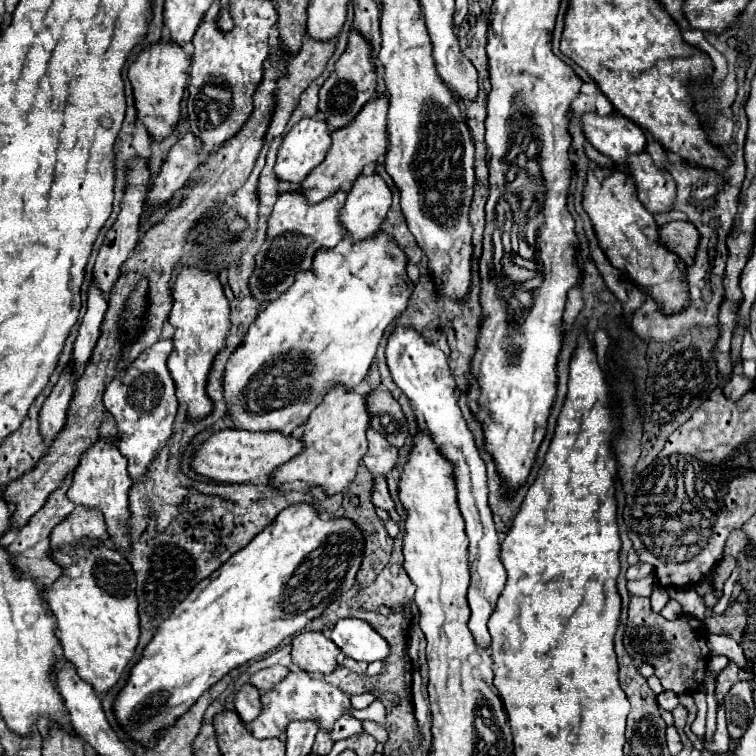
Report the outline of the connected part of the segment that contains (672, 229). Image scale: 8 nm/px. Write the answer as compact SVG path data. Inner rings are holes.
M668 222L660 226L658 232L660 232L660 244L668 246L668 250L674 252L680 260L684 260L686 266L694 262L700 234L690 222Z

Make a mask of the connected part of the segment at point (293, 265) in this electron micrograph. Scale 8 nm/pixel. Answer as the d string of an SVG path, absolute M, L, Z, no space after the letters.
M300 192L280 194L278 202L274 204L272 216L268 218L266 242L254 256L256 270L248 280L250 294L260 304L276 300L286 288L290 288L290 284L294 282L294 274L298 270L310 270L318 250L334 248L340 242L340 238L344 238L344 230L338 224L338 212L342 210L344 200L346 192L336 192L328 200L310 206Z

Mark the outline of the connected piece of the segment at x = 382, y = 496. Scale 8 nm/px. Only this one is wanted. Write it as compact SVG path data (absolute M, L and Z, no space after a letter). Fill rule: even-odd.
M374 476L374 488L372 488L372 504L384 510L394 510L394 502L390 498L386 478L384 476Z

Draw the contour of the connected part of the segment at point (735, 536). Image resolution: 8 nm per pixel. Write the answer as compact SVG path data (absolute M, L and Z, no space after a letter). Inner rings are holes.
M742 530L732 532L732 534L728 536L728 540L726 540L726 548L724 548L722 558L726 558L726 556L736 556L740 550L744 550L746 544L748 544L748 538L746 538L746 534L744 534Z

